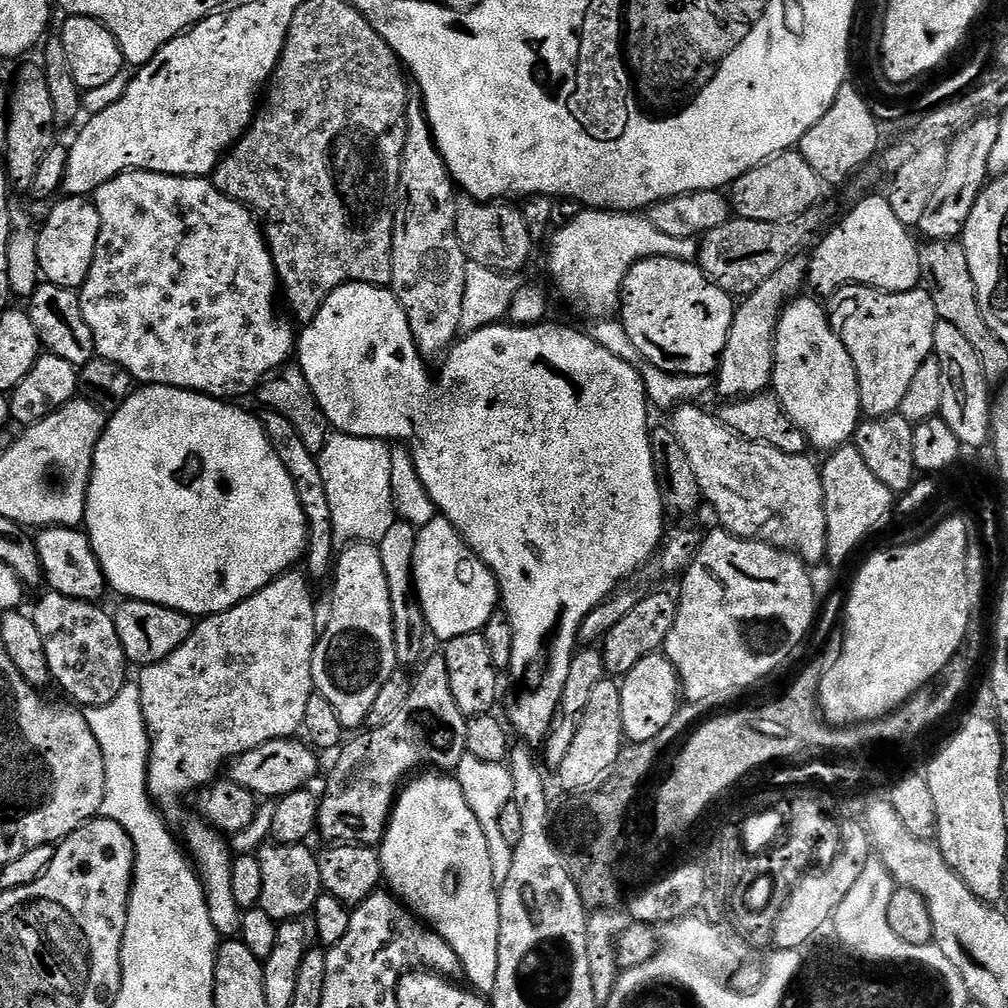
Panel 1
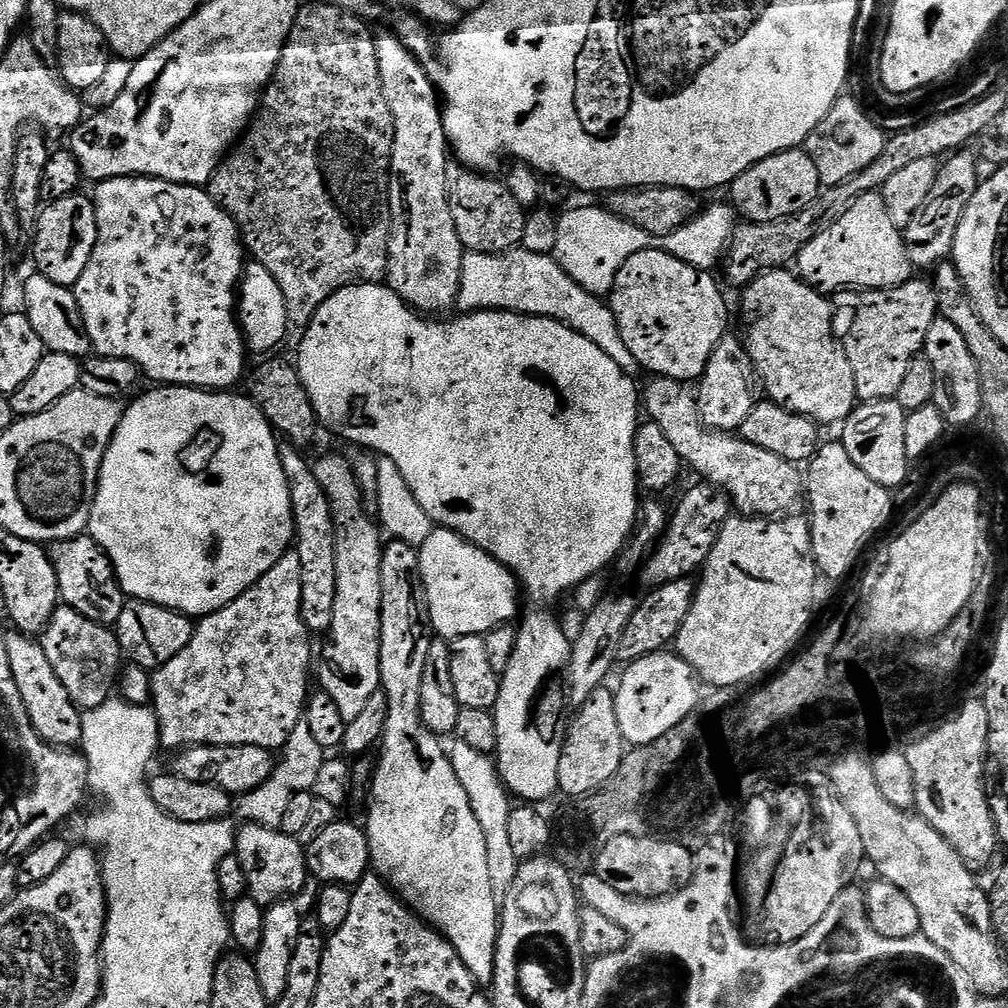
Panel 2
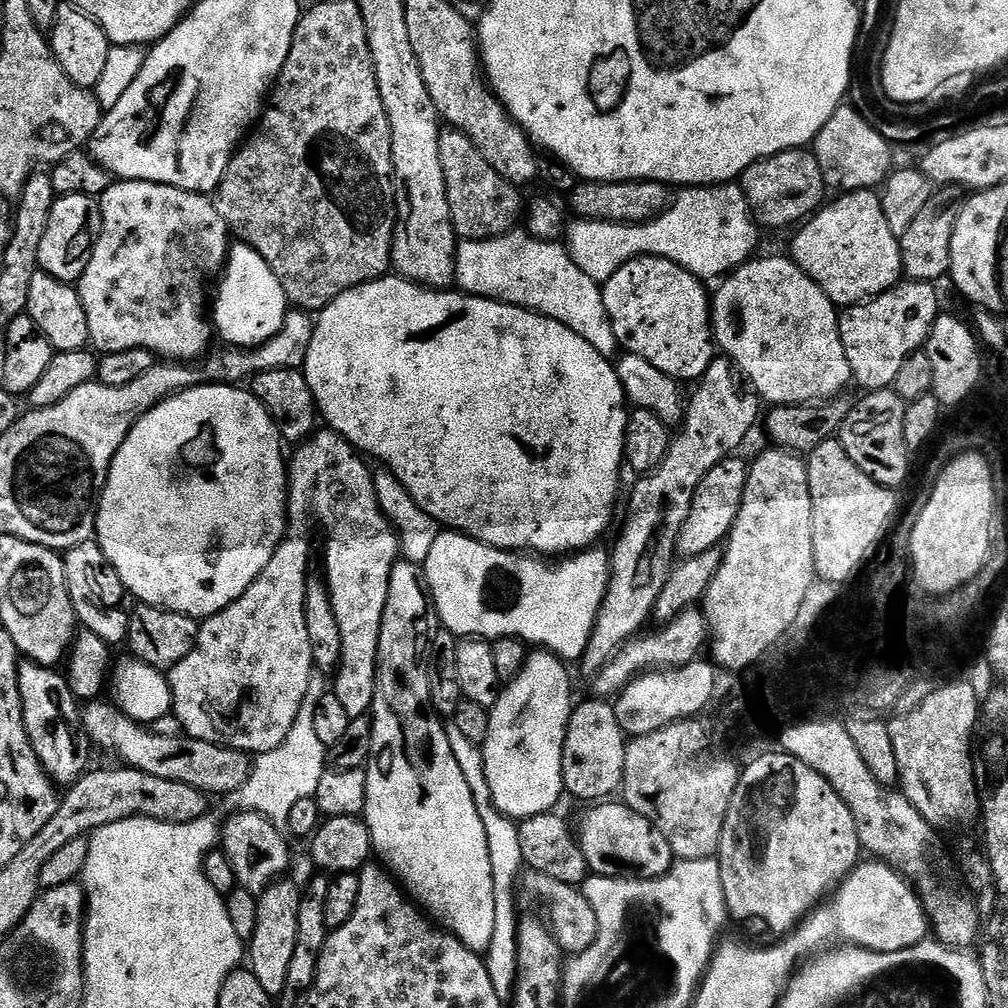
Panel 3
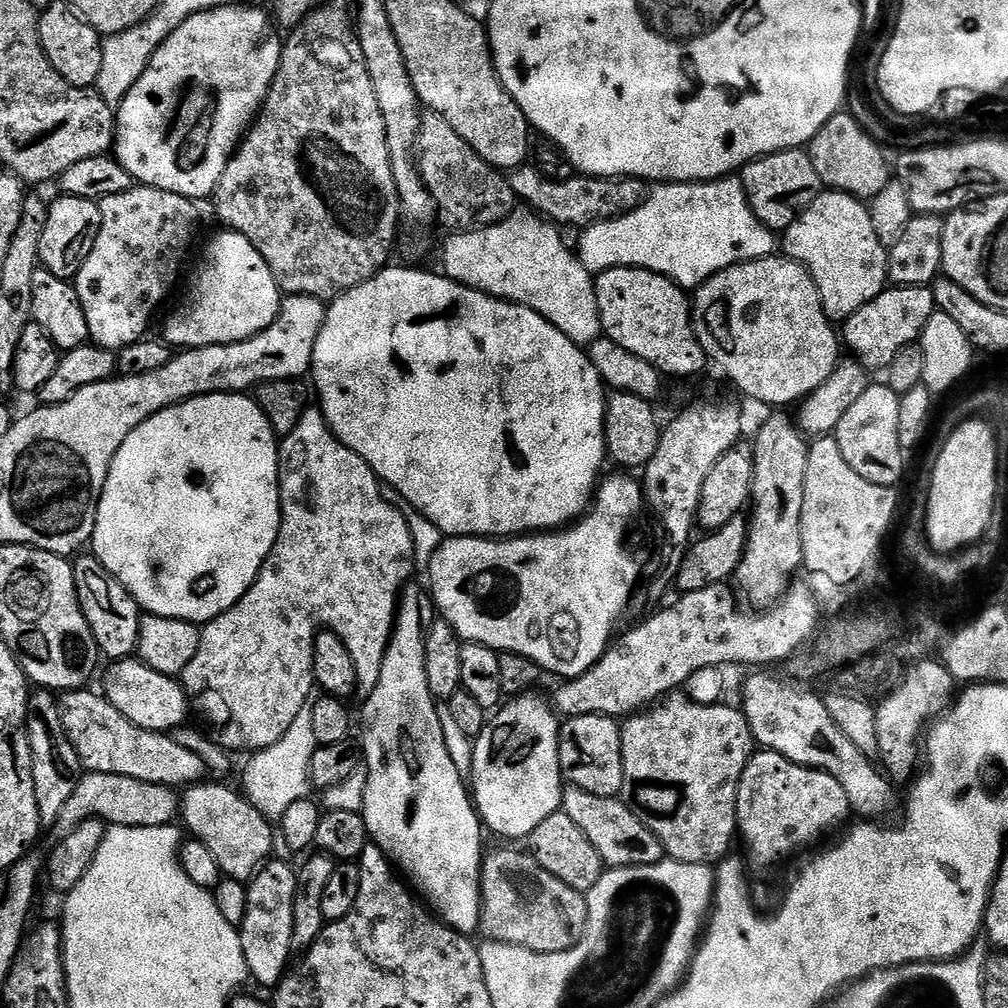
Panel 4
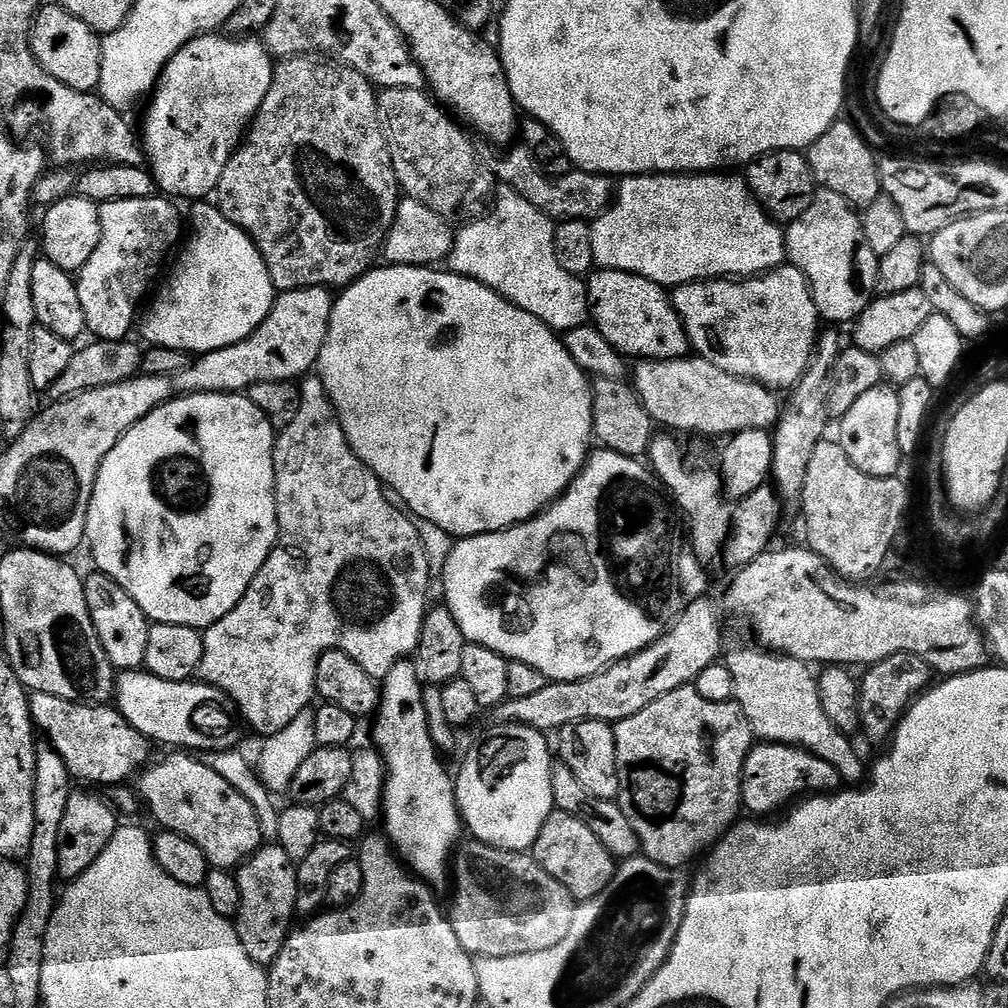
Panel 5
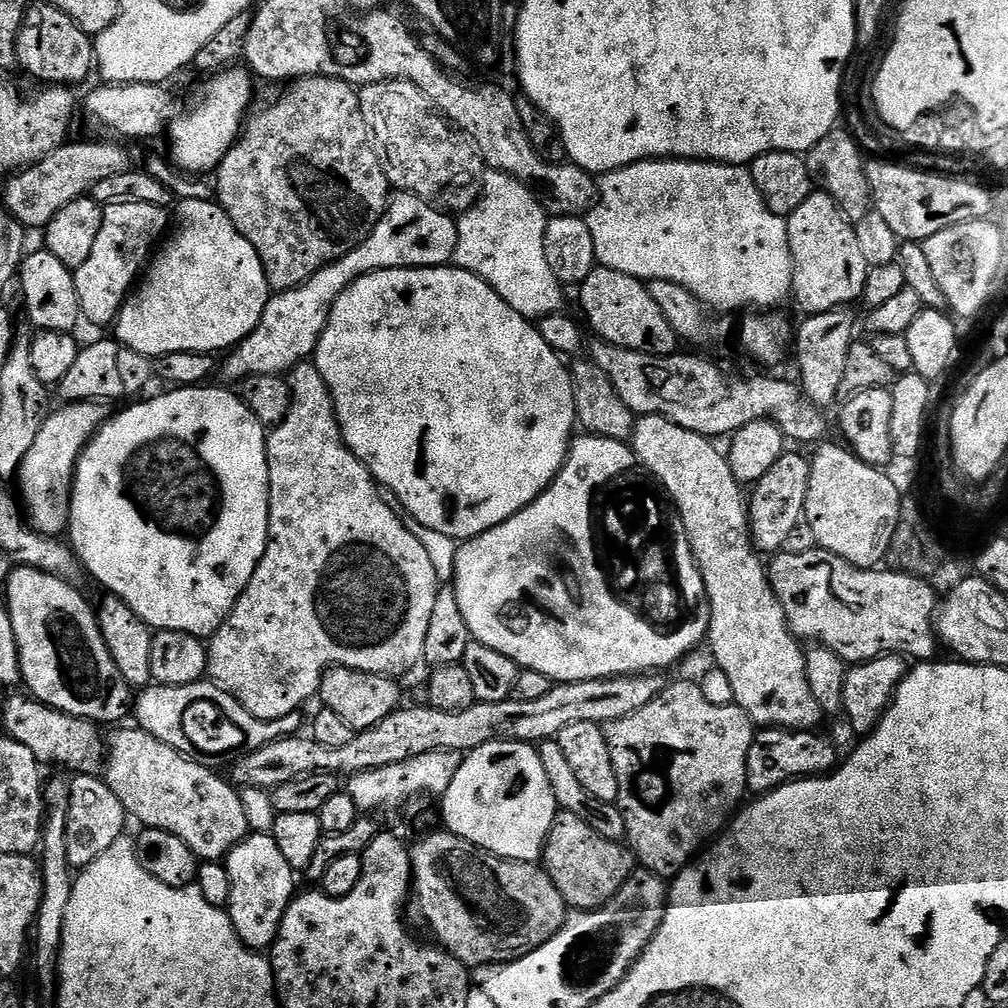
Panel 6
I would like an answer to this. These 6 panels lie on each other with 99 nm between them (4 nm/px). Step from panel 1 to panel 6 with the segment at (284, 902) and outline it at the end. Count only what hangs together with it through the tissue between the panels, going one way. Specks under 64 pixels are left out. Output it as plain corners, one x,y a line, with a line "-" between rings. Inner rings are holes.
139,726
131,727
121,727
116,730
121,732
107,737
106,767
103,769
102,779
110,786
110,790
114,790
114,794
118,794
118,802
122,802
129,817
133,821
137,820
140,826
167,830
182,838
182,842
190,846
192,853
201,862
223,861
231,848
238,846
238,842
250,835
246,810
243,809
239,791
225,777
224,781
219,776
219,771
194,762
178,750
166,746
166,742
158,742
158,738
142,731

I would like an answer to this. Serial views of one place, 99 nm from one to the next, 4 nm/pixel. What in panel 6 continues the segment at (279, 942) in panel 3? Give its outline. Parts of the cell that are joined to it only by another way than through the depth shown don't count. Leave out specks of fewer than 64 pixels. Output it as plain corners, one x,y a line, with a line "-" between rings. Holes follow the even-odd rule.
252,832
245,840
238,842
228,851
226,867
230,878
230,898
226,909
238,938
249,950
268,950
276,943
276,935
282,926
282,918
290,906
293,896
297,895
296,880
298,873
286,862
286,857
278,851
278,842
266,832

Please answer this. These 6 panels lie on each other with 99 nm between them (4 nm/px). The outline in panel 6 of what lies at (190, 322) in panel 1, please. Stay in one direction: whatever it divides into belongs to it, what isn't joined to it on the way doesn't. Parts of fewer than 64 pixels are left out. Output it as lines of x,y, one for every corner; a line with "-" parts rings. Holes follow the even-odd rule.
146,202
110,204
104,208
102,230
98,230
94,250
90,250
90,258
86,258
86,262
74,272
78,302
85,321
111,325
120,315
120,307
133,291
154,249
161,243
160,235
169,231
166,213
164,208

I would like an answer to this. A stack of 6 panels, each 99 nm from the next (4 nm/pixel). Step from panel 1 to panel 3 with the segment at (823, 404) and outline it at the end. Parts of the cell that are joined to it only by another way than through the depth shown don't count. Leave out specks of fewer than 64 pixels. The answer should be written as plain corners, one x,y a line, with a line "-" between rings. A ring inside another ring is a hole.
787,255
756,259
727,273
724,285
711,297
712,331
719,351
739,369
761,401
769,400
769,405
810,404
841,395
853,378
842,346
837,305

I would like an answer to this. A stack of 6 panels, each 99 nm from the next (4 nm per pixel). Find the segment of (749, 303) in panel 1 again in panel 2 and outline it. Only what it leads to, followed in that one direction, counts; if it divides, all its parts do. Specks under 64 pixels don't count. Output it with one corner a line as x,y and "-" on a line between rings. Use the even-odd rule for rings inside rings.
726,334
718,342
703,376
698,381
700,392
696,396
696,405
700,408
700,418
709,428
717,432
735,433
750,418
752,408
758,403
756,388
752,380
756,376
756,368
748,353
745,341
733,334

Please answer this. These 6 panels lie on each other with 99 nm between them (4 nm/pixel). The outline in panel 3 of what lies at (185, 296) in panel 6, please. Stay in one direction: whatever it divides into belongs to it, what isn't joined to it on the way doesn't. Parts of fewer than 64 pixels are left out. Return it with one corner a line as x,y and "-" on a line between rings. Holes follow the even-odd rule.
233,243
228,249
228,263
224,265
224,271
219,277
220,289
215,289
214,303
210,308
210,320
214,325
217,337
225,340
225,345
236,350
256,348
259,344
266,343
278,330
282,330
284,319
288,317
290,305
286,294
282,290
282,281
276,277
274,270
249,244

